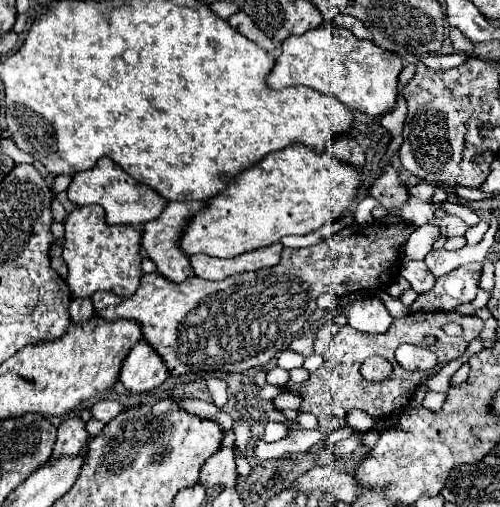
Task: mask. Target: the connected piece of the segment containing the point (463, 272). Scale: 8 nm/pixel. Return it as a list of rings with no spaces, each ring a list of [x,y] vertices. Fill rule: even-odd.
[[[467,263],[451,271],[449,275],[437,277],[433,291],[425,295],[417,295],[410,310],[412,312],[453,311],[461,303],[469,303],[475,299],[481,279],[481,263]]]

